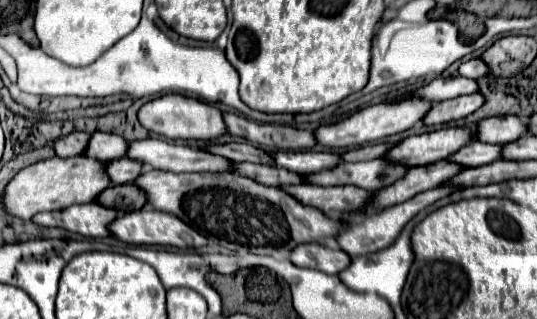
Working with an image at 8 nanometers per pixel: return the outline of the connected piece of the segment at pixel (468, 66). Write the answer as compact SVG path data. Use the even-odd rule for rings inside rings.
M475 58L475 60L467 60L459 66L459 74L465 76L465 78L483 78L489 74L489 66L481 60L481 58Z

